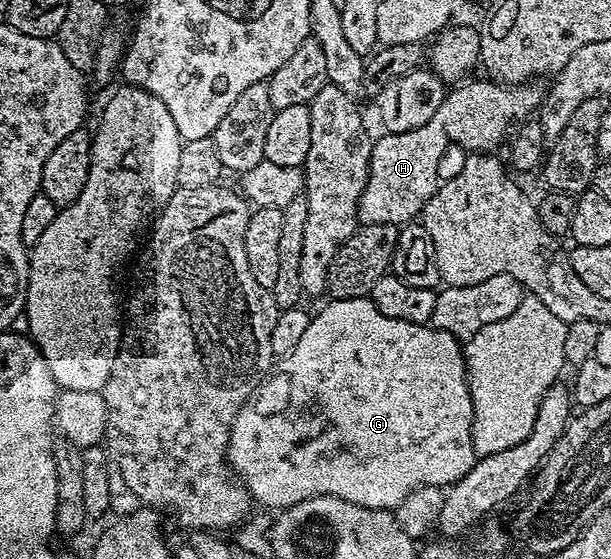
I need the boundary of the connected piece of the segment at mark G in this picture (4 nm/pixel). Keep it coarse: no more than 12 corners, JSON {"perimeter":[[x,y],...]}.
{"perimeter":[[335,299],[227,458],[388,511],[479,458],[462,340]]}

